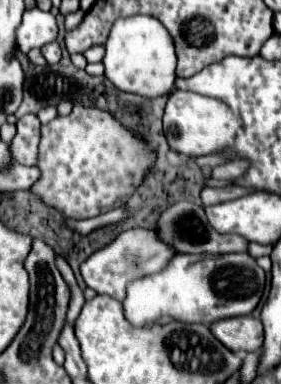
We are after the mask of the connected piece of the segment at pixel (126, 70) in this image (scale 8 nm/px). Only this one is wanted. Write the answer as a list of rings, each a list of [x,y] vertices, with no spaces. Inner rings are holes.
[[[127,16],[115,20],[105,42],[105,76],[125,92],[157,98],[173,88],[175,46],[165,26],[153,16]]]

